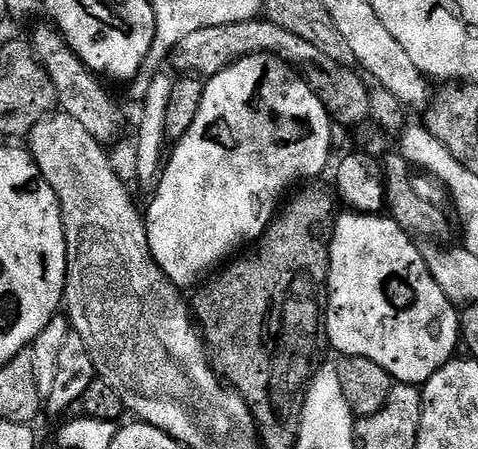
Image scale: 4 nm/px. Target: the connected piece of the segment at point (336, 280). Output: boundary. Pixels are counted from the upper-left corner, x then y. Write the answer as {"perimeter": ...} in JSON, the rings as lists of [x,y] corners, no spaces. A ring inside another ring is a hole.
{"perimeter":[[[349,210],[343,211],[343,213],[343,216],[341,213],[335,219],[334,237],[330,247],[330,287],[328,289],[324,321],[325,339],[328,341],[329,347],[331,344],[335,348],[335,353],[344,356],[372,358],[372,362],[376,362],[376,366],[384,366],[384,370],[388,370],[388,374],[397,383],[421,386],[425,384],[428,378],[432,378],[432,374],[436,374],[436,370],[444,367],[449,360],[455,359],[457,352],[454,351],[460,348],[459,309],[444,294],[444,290],[440,290],[440,286],[436,286],[436,278],[432,278],[432,274],[422,257],[422,248],[419,245],[414,245],[417,243],[412,239],[410,233],[404,231],[393,218],[386,214],[363,214]]]}

